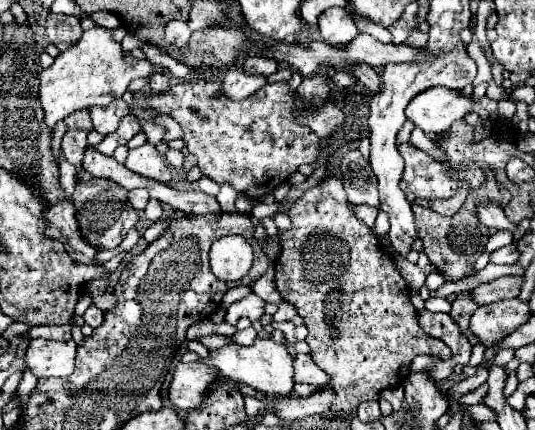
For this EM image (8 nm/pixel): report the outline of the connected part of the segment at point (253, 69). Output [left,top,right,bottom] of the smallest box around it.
[243,57,278,76]

